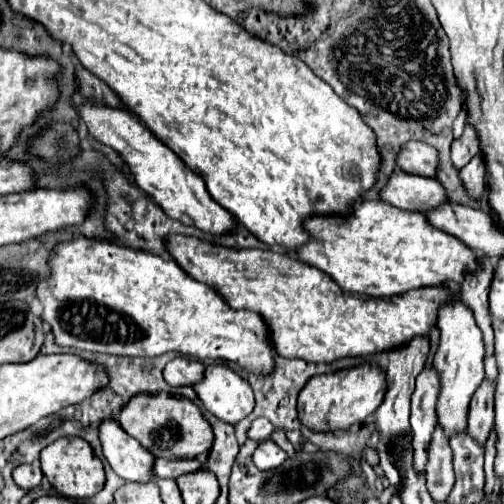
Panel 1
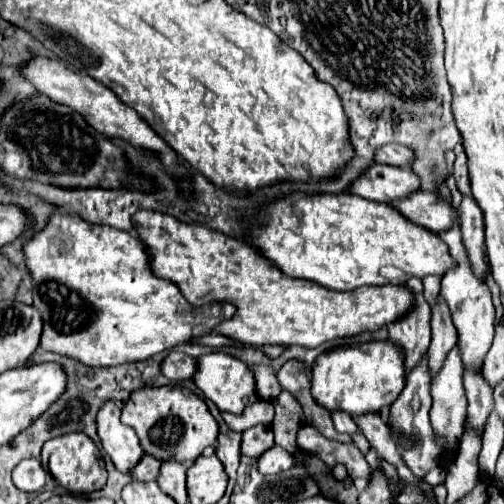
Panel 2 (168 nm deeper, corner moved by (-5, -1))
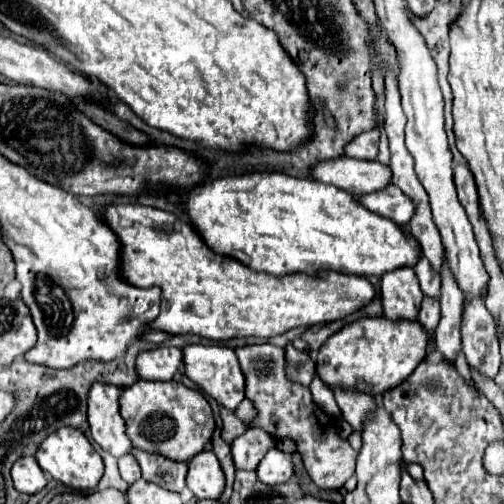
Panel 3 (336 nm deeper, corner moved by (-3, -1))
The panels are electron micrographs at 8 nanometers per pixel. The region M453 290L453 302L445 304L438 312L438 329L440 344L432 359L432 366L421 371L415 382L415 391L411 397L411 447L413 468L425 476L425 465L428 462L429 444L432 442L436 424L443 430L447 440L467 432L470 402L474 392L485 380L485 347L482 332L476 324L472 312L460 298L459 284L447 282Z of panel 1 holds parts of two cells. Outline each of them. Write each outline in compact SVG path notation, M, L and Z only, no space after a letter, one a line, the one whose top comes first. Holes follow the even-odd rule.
M447 282L447 287L453 290L453 302L445 304L438 312L438 329L440 344L432 359L432 367L439 376L439 394L437 395L437 424L443 430L447 440L453 436L467 432L470 402L474 392L485 380L485 347L482 332L476 324L472 312L460 298L459 284Z
M433 367L425 368L415 382L415 391L411 397L411 447L413 468L425 476L428 462L429 444L436 428L436 403L439 394L439 376Z

